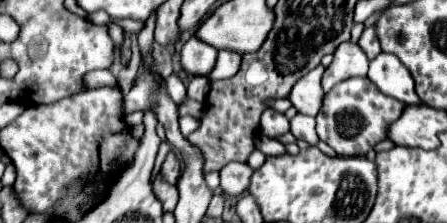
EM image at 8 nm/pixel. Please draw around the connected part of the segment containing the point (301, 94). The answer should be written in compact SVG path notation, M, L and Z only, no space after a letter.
M317 66L315 70L311 70L307 76L303 76L293 86L289 100L301 114L307 114L307 116L319 114L319 110L323 106L323 96L325 96L325 92L321 90L323 72L325 72L325 68Z

